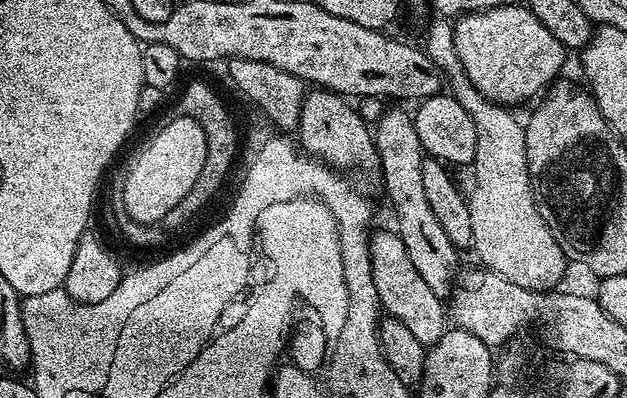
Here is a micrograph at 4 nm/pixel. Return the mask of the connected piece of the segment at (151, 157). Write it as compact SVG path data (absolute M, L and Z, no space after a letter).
M178 114L177 119L161 127L141 147L141 152L133 159L125 184L121 187L121 203L124 214L140 223L160 224L191 193L195 177L207 161L207 137L203 137L203 125L189 115Z

